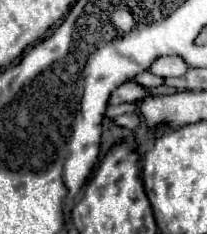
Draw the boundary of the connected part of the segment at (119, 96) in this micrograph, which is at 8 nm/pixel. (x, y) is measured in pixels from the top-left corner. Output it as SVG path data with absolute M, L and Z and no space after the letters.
M128 81L124 85L120 85L118 89L114 89L114 93L110 95L110 105L120 105L120 103L136 103L138 99L142 99L146 95L146 89L140 87L136 81Z

